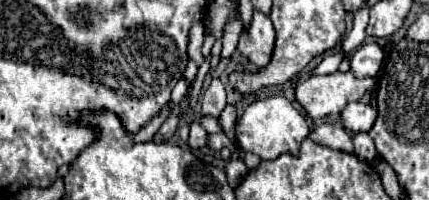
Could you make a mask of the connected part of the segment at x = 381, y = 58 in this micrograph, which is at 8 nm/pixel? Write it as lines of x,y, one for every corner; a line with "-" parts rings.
369,42
369,44
363,44
351,58
351,72
355,76
361,76
361,78
367,78
367,76
377,76
381,66
385,62
385,52
379,44
375,42

